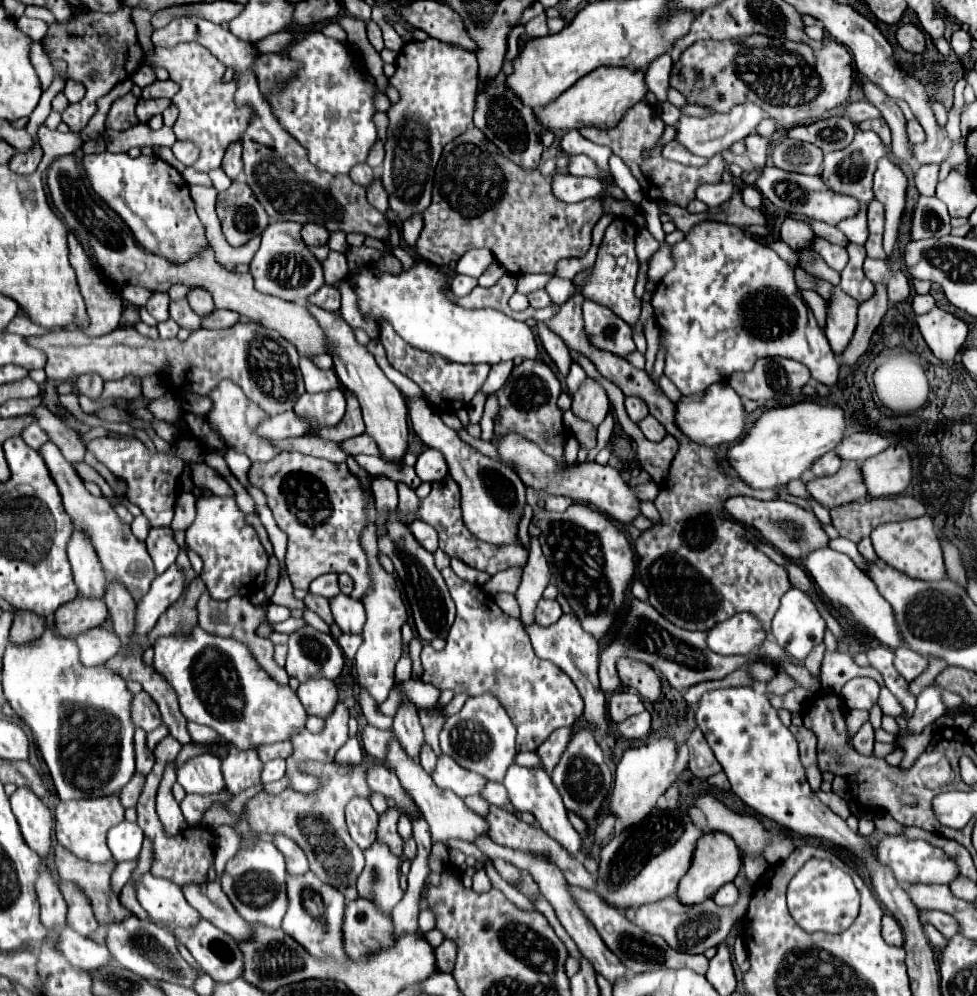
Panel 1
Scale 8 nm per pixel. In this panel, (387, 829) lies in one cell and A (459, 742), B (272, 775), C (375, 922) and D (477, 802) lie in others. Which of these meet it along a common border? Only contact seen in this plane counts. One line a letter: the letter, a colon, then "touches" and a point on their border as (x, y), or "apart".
A: apart
B: apart
C: apart
D: apart

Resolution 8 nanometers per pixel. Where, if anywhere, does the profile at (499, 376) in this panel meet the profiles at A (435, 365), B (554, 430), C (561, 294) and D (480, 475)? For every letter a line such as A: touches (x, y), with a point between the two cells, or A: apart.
A: touches (485, 379)
B: touches (506, 380)
C: apart
D: apart

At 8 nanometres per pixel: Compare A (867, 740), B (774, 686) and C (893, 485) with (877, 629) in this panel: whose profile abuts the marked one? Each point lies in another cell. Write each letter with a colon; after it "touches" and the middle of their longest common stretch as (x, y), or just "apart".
A: apart
B: apart
C: apart

